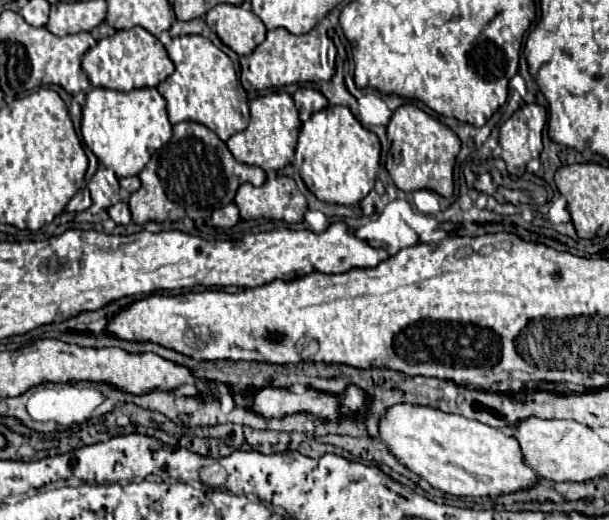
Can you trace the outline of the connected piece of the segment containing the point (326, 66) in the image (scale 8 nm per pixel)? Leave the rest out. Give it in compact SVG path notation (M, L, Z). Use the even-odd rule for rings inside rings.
M325 18L308 34L294 36L286 28L276 28L266 34L266 40L250 56L241 56L240 82L246 91L261 91L270 86L329 81L335 73L337 55L333 43L334 25L325 25Z

